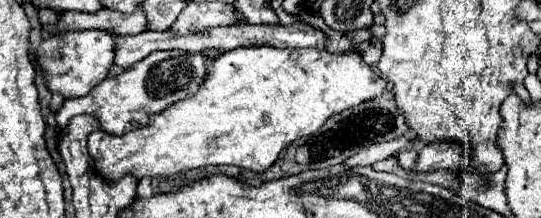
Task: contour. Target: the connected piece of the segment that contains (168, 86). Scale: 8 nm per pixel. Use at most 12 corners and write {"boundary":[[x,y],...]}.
{"boundary":[[156,51],[56,111],[124,135],[196,93],[200,53]]}

